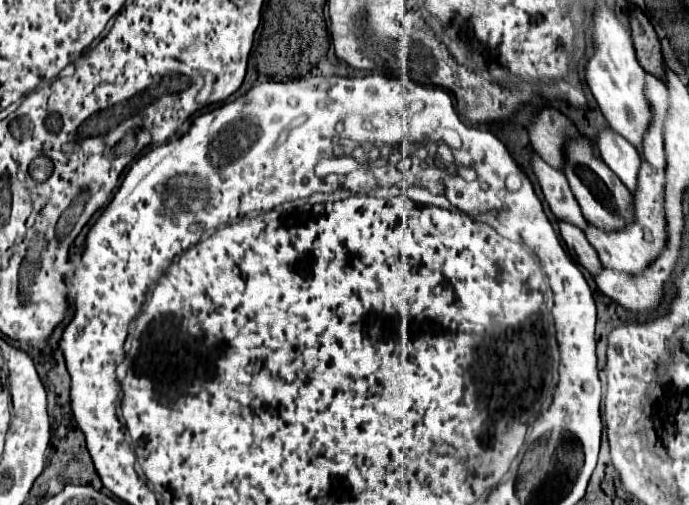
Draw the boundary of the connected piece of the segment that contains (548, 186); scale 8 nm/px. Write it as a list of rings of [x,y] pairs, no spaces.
[[[532,155],[532,167],[534,167],[534,173],[544,191],[544,197],[550,203],[552,213],[560,221],[572,223],[578,229],[582,229],[582,225],[586,225],[586,217],[582,215],[580,205],[578,205],[576,197],[572,195],[572,189],[570,189],[566,177],[560,171],[556,171],[554,167],[550,167],[546,161],[542,161],[538,155]]]

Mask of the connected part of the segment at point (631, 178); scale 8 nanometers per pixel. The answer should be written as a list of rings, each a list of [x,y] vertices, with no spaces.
[[[612,129],[600,131],[596,145],[598,145],[602,161],[618,175],[618,179],[628,189],[634,189],[638,181],[638,161],[640,161],[638,151]]]

